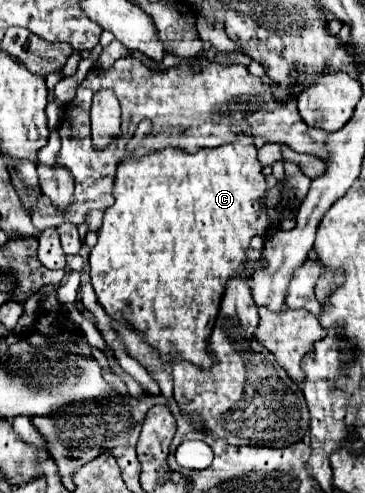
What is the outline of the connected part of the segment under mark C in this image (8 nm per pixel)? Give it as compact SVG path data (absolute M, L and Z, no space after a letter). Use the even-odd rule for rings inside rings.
M143 120L139 126L137 126L137 132L135 136L129 140L127 144L127 152L125 152L125 158L121 160L119 168L117 168L117 178L115 178L115 188L113 188L113 196L115 196L115 204L111 208L105 210L105 216L103 216L103 226L99 230L99 240L97 244L91 248L91 254L89 254L89 266L91 266L91 284L95 288L95 294L97 294L97 302L105 308L105 312L115 318L115 320L127 320L135 330L143 332L145 334L145 340L159 350L161 358L163 360L189 360L197 366L203 366L203 368L209 368L211 364L211 358L209 358L209 352L207 352L207 336L211 334L213 330L213 324L215 324L215 316L219 312L219 302L221 302L221 296L223 296L223 290L225 290L225 282L227 278L231 278L235 272L241 270L241 266L245 264L245 250L249 246L249 240L259 234L259 232L265 232L271 222L269 222L269 216L267 212L263 210L263 196L267 192L267 184L265 184L265 176L261 174L261 162L257 160L257 148L253 146L253 138L251 136L237 136L235 142L229 142L221 148L201 148L197 150L195 154L189 154L181 148L163 148L163 150L157 150L157 152L147 152L143 154L141 158L133 156L135 150L141 146L143 138L149 134L149 120Z

